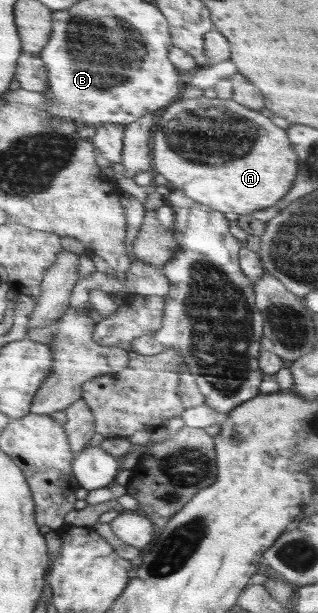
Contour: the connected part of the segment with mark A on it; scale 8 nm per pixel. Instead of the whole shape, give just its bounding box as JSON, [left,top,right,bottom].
[151,96,298,215]

